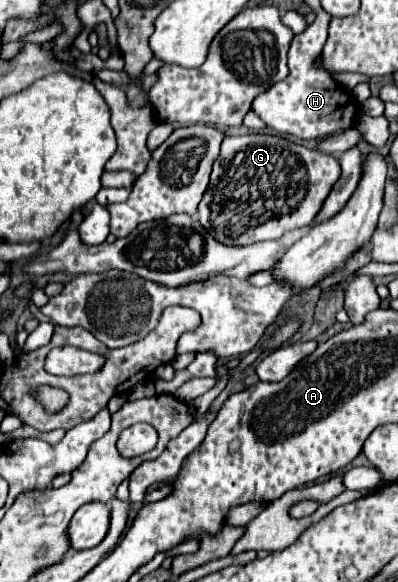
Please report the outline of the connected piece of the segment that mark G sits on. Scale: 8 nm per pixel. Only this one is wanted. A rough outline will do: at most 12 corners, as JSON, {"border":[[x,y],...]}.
{"border":[[225,137],[199,205],[225,245],[313,223],[339,161]]}

